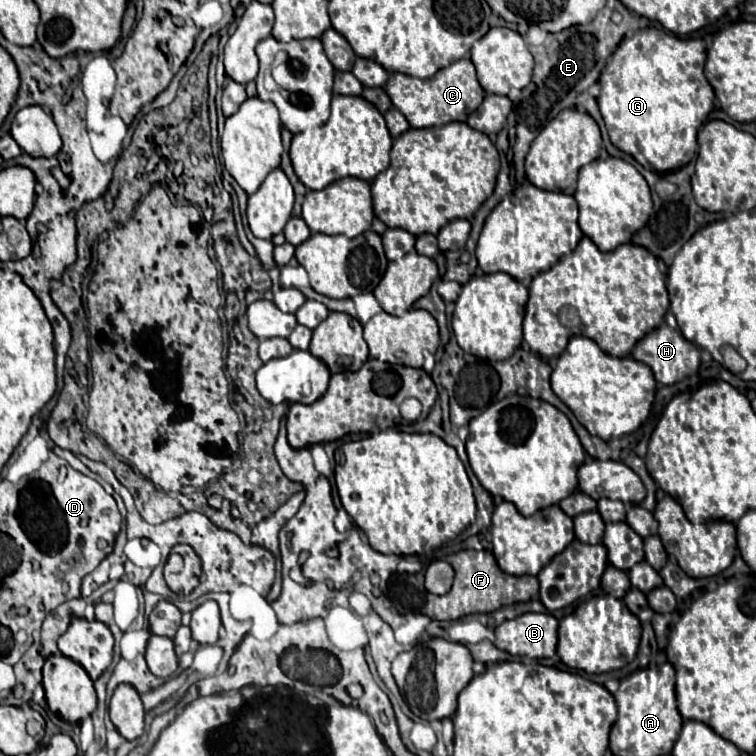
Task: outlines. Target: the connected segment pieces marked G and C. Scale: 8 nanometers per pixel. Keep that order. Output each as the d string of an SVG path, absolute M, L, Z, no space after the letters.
M647 27L637 31L633 37L623 37L599 77L601 93L597 97L597 103L611 143L621 151L633 155L645 169L657 173L675 171L687 165L697 153L697 131L705 123L715 101L715 91L703 73L705 59L707 49L703 39L681 39L657 27Z
M469 59L453 61L449 67L437 71L427 81L421 81L419 77L411 77L403 73L391 73L385 89L393 105L407 117L411 127L417 127L417 129L439 127L451 121L467 121L467 117L479 107L479 101L483 101L485 97L485 91L477 81L475 65Z

